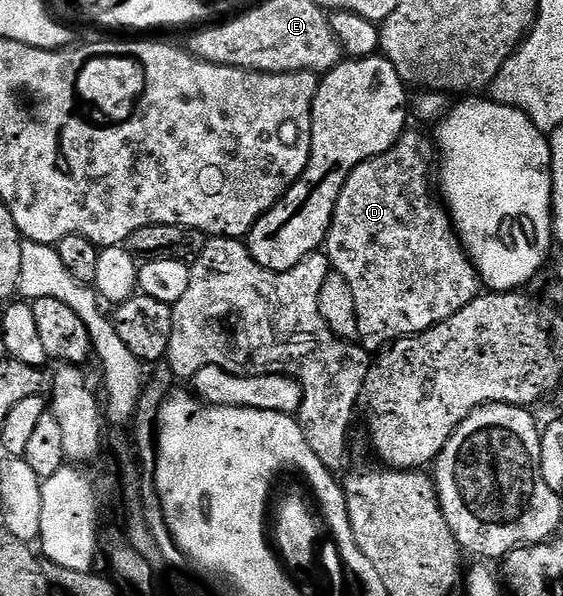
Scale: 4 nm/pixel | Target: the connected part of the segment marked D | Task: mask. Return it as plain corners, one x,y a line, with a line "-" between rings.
414,128
407,129
405,134
398,137
396,144
392,148
388,148
388,152
384,152
380,156
376,156
354,169
352,176
348,176
348,180
336,200
332,224
328,228
328,236
324,243
324,253
330,261
333,273
344,276
344,280
348,280
348,288
352,288
352,296
356,300
358,338
363,349
369,352
381,351
383,348
397,342
399,338
408,338
411,334
422,334
425,330
430,330
436,324
440,324
452,316
456,316
456,312
460,312
460,308
467,306
480,293
478,272
470,265
462,249
462,244
458,240
449,213
443,209
439,199
435,195
435,199
430,195
432,166
430,170
430,162
426,159
426,153
429,150
431,153
432,142
427,135
426,138
422,134
417,134

